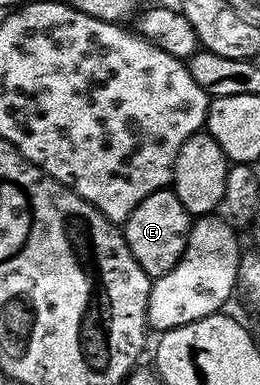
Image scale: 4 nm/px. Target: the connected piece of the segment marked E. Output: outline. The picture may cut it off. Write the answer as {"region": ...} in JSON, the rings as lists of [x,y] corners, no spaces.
{"region":[[[166,187],[149,194],[149,198],[145,198],[145,202],[141,202],[137,210],[129,214],[121,231],[141,270],[145,270],[147,276],[154,278],[173,270],[185,250],[187,229],[192,223],[192,217],[185,210],[185,206],[181,206],[177,194],[170,187]]]}

